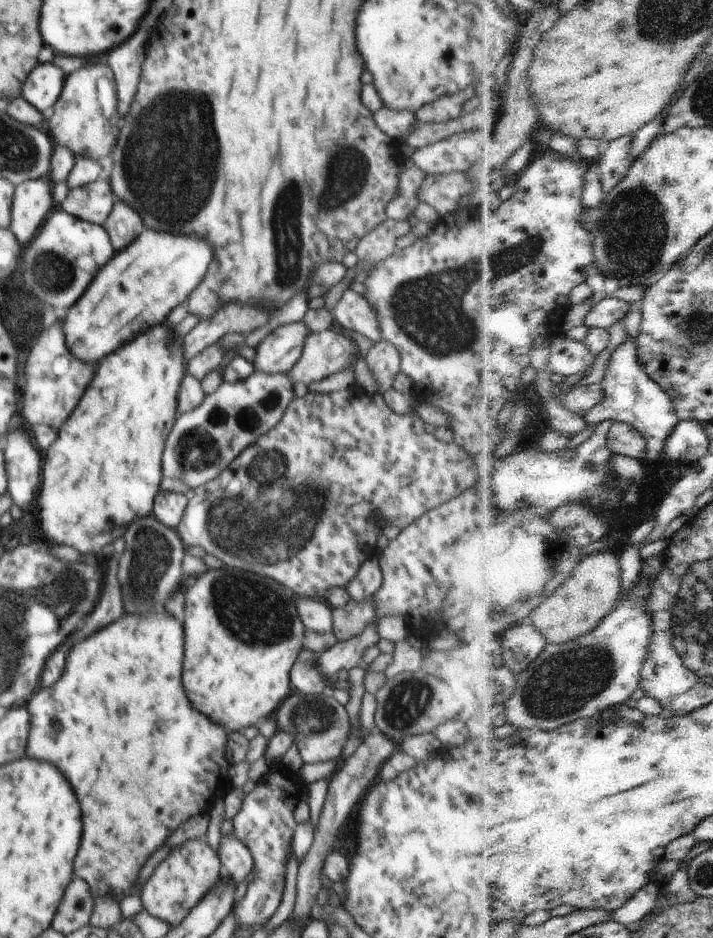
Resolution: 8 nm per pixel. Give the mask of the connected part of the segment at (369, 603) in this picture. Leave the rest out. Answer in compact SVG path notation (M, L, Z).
M370 596L362 602L350 598L346 605L333 607L332 631L337 640L344 641L362 634L376 614L374 606L374 596Z

